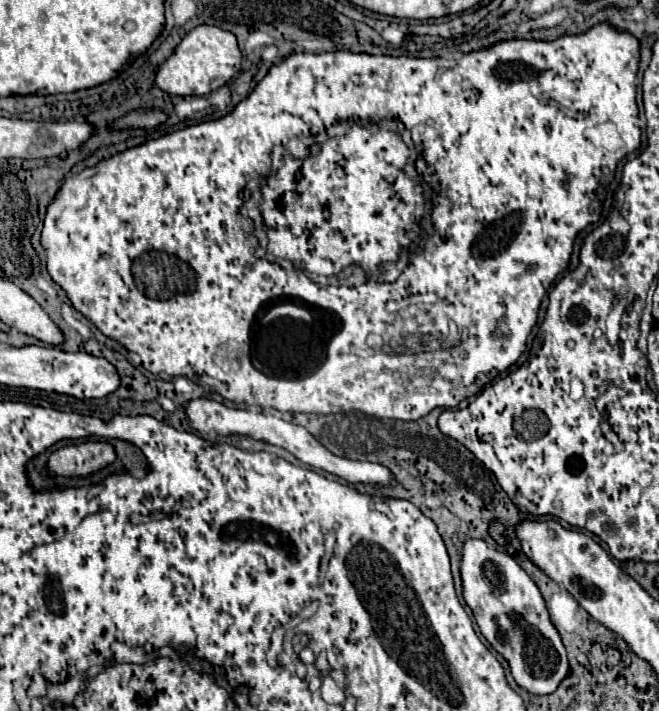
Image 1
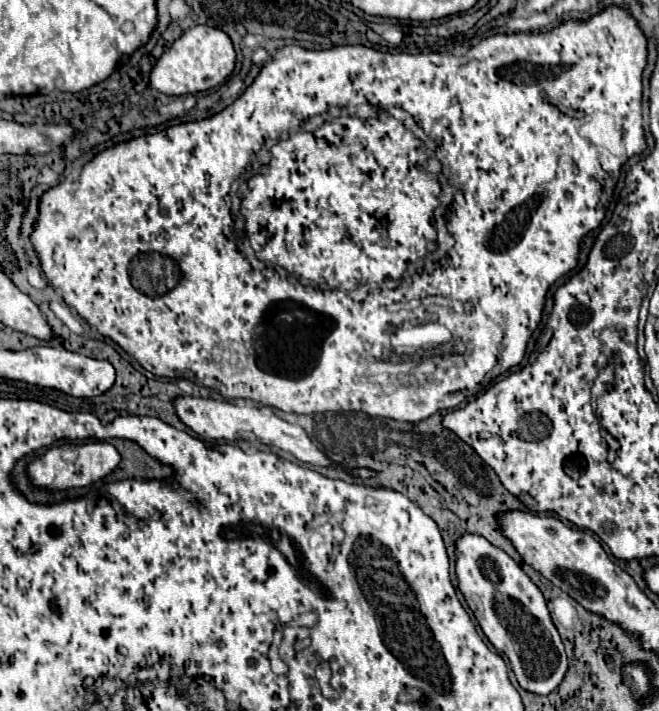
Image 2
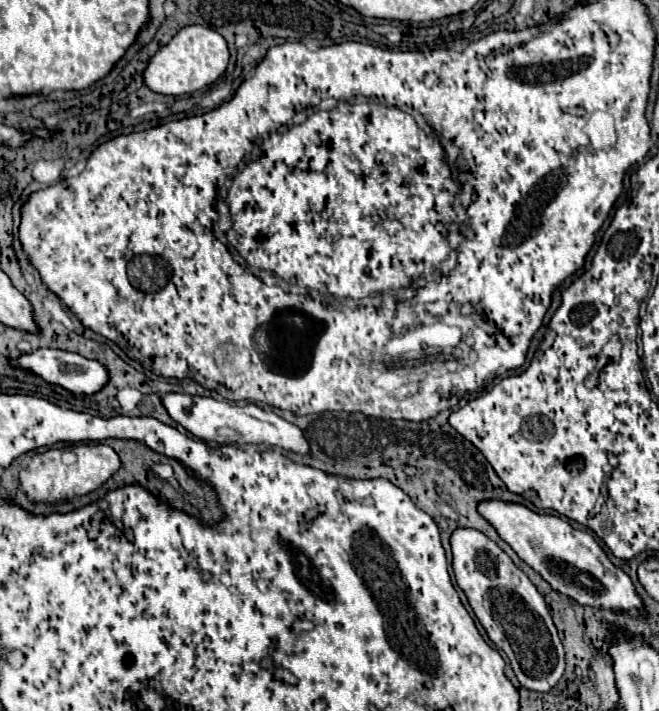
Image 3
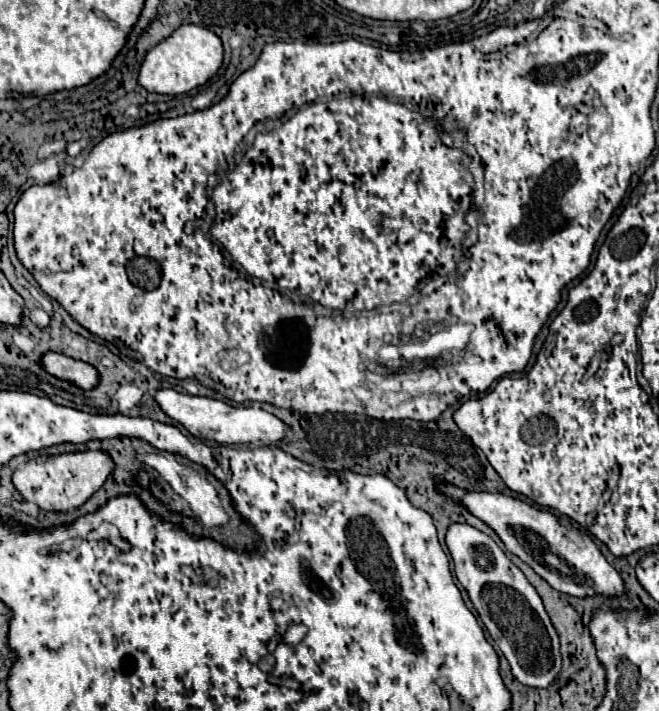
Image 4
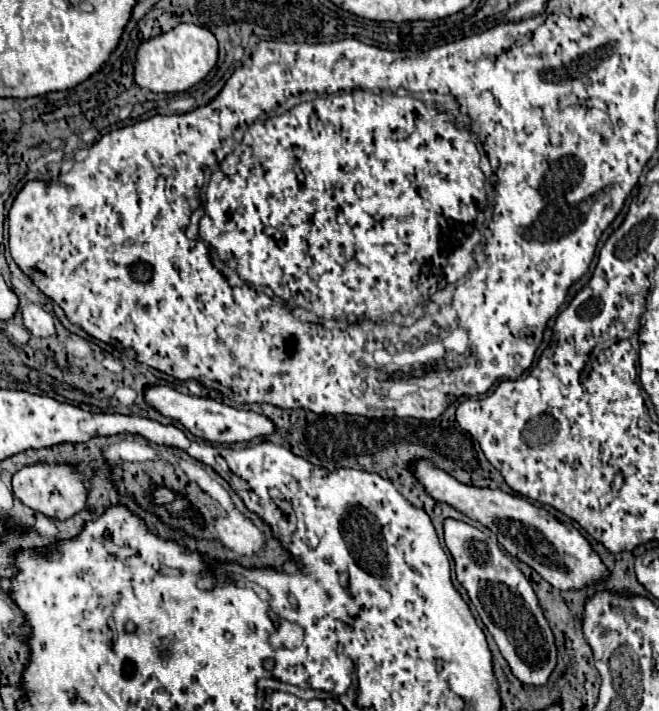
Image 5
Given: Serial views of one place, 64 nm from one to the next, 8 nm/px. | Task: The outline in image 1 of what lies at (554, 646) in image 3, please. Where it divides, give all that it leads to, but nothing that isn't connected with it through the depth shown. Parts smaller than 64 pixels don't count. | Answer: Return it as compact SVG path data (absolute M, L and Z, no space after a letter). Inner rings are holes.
M478 538L466 540L462 546L460 576L462 596L474 612L480 632L508 660L518 686L530 694L552 694L568 674L568 658L538 586L510 554Z

